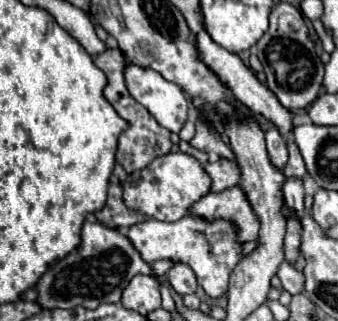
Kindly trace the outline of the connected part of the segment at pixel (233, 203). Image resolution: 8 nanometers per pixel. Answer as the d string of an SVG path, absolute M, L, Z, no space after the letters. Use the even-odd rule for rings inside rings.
M240 185L220 193L208 193L208 197L192 205L192 213L200 213L200 217L228 217L240 229L240 241L244 243L254 241L260 231L260 219Z

